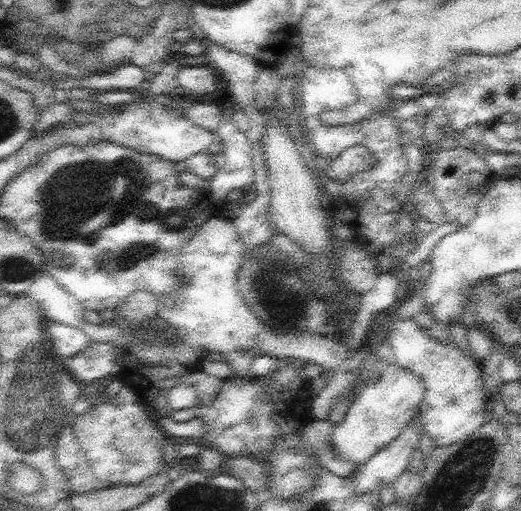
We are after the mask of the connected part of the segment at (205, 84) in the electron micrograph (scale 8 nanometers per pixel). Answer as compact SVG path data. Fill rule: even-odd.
M202 65L182 66L177 80L185 94L197 93L203 96L216 92L219 75L216 70Z

